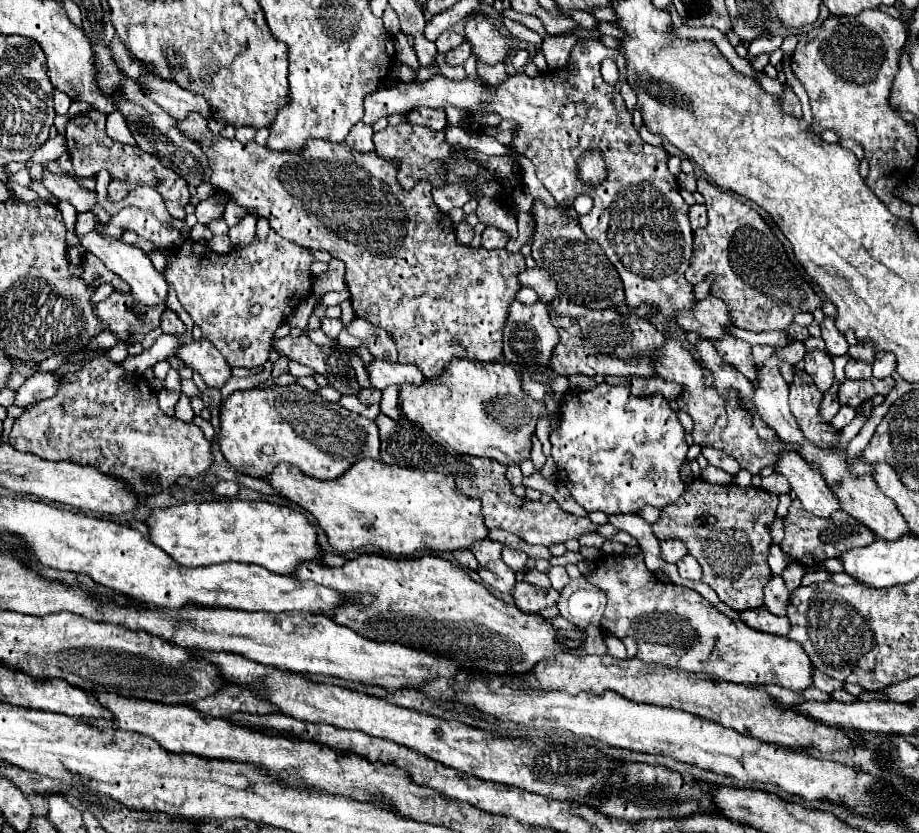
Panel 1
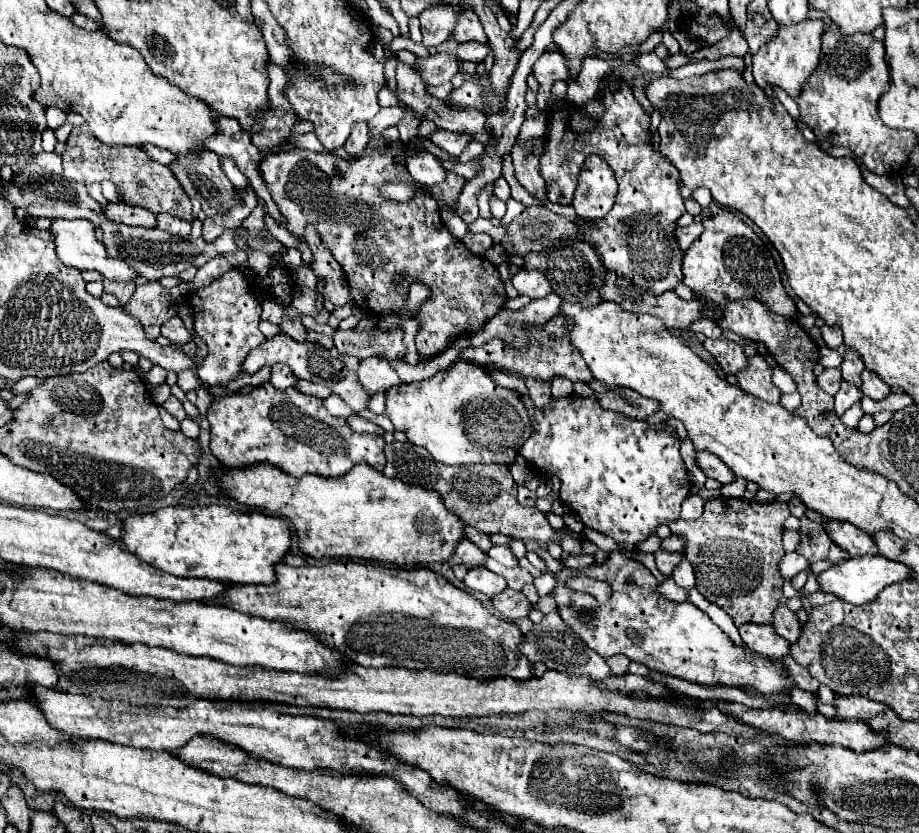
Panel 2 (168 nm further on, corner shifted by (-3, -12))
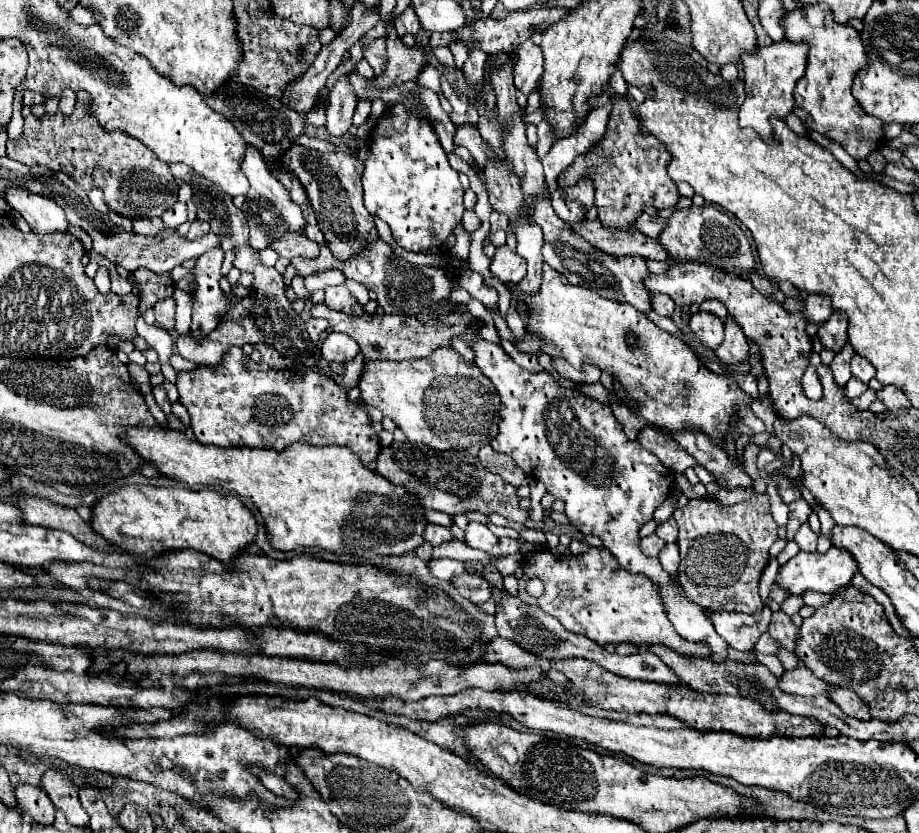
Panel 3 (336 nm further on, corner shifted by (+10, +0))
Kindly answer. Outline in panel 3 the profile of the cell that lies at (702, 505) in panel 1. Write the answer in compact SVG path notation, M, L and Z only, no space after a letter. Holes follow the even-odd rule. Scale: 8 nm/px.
M756 493L754 497L734 503L730 507L716 503L714 499L696 497L690 499L686 507L674 511L674 519L678 523L678 547L680 547L680 567L678 567L678 579L684 587L684 593L690 601L694 601L700 607L708 607L712 611L738 611L738 613L758 613L762 611L764 603L758 593L760 589L760 577L768 565L768 551L776 537L776 521L772 519L770 511L770 499L768 493Z

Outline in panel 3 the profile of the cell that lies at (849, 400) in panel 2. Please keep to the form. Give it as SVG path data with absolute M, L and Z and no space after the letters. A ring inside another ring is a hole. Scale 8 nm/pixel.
M846 343L844 351L840 351L840 353L834 357L834 361L830 363L834 381L836 381L836 385L840 385L840 387L844 387L844 385L848 383L848 379L852 377L852 373L850 373L850 359L852 359L852 355L854 355L854 349L850 347L850 343Z

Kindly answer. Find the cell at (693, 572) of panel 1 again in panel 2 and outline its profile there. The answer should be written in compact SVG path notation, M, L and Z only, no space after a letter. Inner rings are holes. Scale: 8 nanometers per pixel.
M683 559L683 561L673 569L673 575L671 575L671 577L673 577L675 583L677 583L679 587L683 587L683 589L695 587L695 573L693 573L693 567L691 567L691 563L689 563L687 559Z

